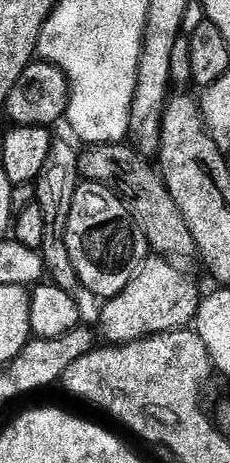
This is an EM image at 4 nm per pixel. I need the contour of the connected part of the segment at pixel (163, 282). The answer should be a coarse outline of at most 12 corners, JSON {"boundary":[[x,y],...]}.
{"boundary":[[149,256],[106,303],[111,344],[190,327],[199,286]]}

